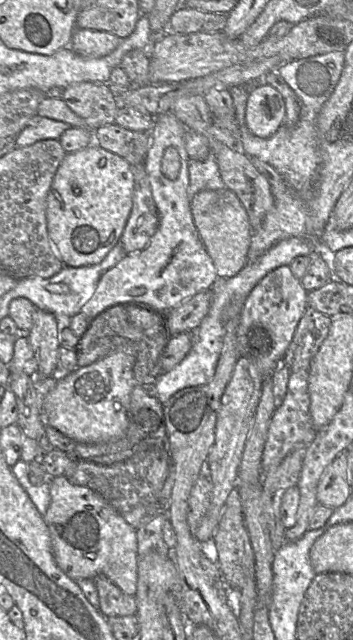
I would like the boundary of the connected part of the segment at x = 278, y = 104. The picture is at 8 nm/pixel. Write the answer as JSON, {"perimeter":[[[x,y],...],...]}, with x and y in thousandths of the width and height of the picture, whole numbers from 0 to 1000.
{"perimeter":[[[734,128],[703,145],[694,192],[705,205],[737,216],[779,209],[805,192],[807,159],[768,133]]]}

